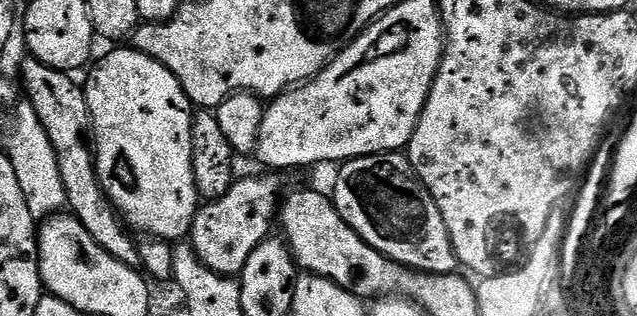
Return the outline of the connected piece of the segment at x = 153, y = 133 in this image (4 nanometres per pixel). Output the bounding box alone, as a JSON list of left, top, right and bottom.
[84,46,200,242]

